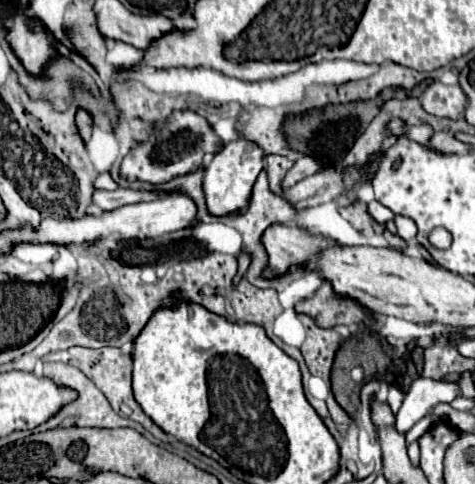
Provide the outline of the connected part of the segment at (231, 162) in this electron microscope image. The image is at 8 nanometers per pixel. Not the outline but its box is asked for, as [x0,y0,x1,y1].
[203,137,263,217]

